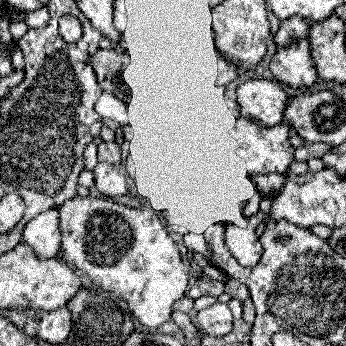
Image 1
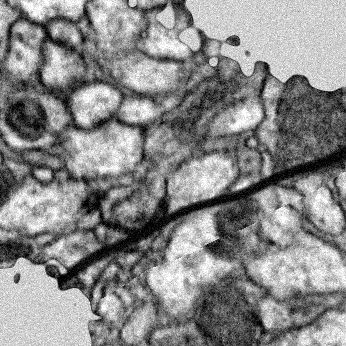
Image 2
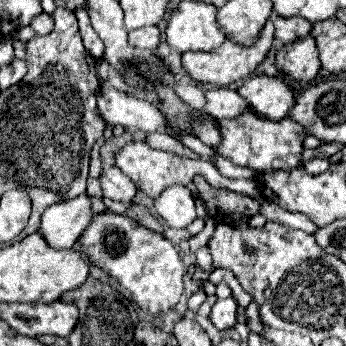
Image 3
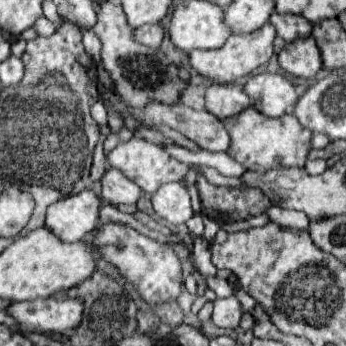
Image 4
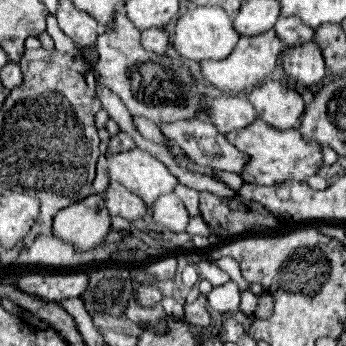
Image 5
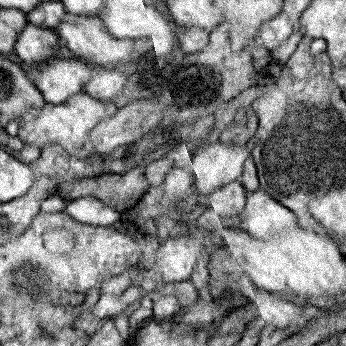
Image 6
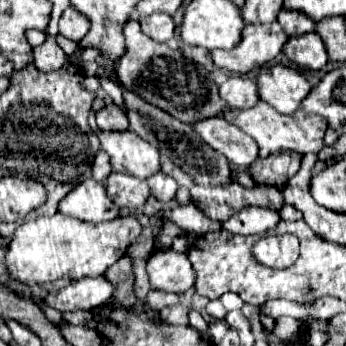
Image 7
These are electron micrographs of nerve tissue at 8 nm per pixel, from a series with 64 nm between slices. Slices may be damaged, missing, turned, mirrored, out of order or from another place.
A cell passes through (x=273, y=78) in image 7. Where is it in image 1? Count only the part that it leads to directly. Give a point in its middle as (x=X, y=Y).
(x=265, y=102)

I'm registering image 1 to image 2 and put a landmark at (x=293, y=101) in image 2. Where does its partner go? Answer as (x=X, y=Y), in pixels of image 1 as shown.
(x=66, y=93)

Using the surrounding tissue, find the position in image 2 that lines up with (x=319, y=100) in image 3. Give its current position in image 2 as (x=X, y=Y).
(x=39, y=105)

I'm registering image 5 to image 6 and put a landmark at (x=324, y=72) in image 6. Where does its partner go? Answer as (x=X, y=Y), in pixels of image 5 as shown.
(x=28, y=70)

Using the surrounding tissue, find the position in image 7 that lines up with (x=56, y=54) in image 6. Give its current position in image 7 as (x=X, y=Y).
(x=284, y=64)

